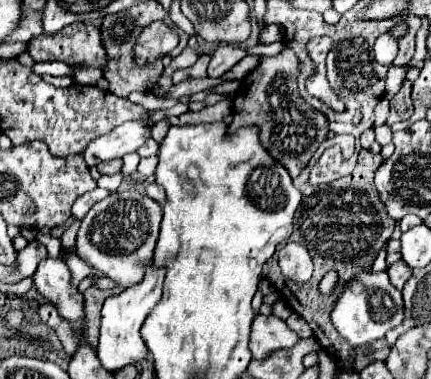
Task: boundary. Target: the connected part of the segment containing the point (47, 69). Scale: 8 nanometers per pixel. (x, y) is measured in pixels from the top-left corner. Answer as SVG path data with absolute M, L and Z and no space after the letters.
M54 60L54 62L38 62L38 64L32 66L32 70L34 70L38 76L42 76L42 74L52 74L52 76L72 76L70 66L64 64L64 62L58 62L58 60Z

